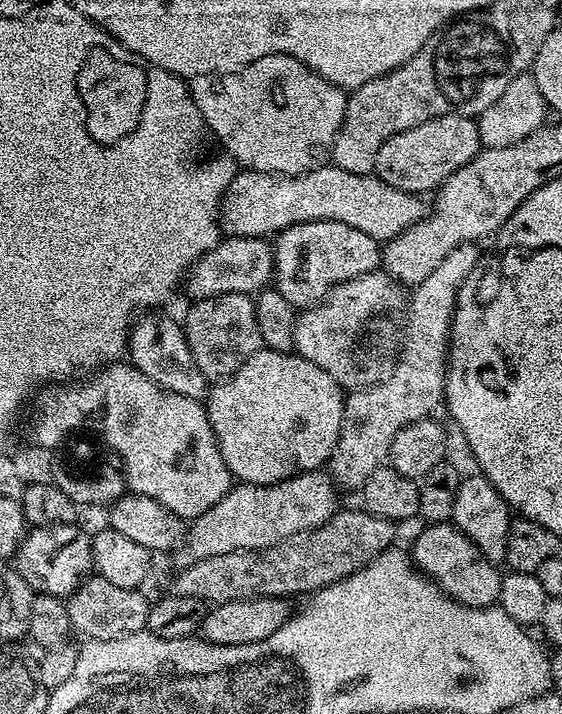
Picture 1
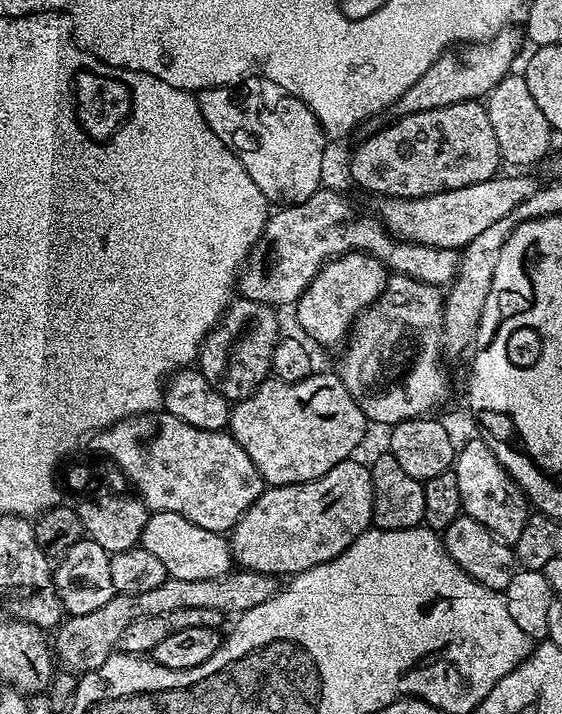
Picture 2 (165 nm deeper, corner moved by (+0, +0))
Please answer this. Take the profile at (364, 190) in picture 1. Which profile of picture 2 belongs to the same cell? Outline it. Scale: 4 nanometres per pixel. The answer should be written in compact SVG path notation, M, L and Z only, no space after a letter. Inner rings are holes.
M500 174L472 186L448 188L428 196L385 196L379 201L378 219L391 236L438 249L462 250L491 225L512 213L538 186L528 176Z

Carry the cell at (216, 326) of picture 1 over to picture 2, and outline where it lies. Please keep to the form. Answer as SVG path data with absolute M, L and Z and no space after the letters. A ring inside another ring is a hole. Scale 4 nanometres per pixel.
M243 298L233 299L215 328L208 333L208 336L202 342L198 357L198 370L208 379L208 384L214 386L214 390L218 390L218 394L225 396L229 402L244 400L255 392L258 385L269 379L272 371L274 346L282 335L280 320L276 316L279 316L277 309L271 308L269 304Z

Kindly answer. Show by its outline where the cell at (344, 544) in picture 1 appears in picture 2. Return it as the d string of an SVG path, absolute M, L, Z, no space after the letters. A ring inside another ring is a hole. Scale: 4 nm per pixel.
M236 570L218 579L200 579L191 582L185 579L169 577L161 586L156 586L141 594L122 595L116 593L110 602L100 606L98 610L89 614L67 617L55 631L54 656L60 660L65 669L75 674L92 672L117 649L122 633L134 621L152 619L154 617L167 617L176 610L184 609L212 609L217 614L233 612L239 614L254 606L268 601L278 590L275 577L267 576L261 572Z

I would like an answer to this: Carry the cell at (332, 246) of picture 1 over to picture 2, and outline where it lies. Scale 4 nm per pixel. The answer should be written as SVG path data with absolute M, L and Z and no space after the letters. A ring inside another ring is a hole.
M348 252L336 260L329 260L294 305L299 331L313 345L321 344L324 348L343 345L357 316L366 311L388 285L389 275L384 264L365 252Z

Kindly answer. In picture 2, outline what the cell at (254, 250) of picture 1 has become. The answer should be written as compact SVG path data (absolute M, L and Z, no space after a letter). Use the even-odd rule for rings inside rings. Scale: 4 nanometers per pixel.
M328 186L321 187L319 192L310 194L306 202L289 204L273 211L269 215L266 226L258 238L240 269L238 277L238 292L243 299L269 304L271 308L283 310L284 307L295 305L301 294L314 282L314 278L322 270L322 266L329 260L336 260L348 252L365 252L384 264L389 273L397 276L409 276L418 282L447 286L456 276L456 268L460 265L458 252L454 249L438 249L430 246L412 244L410 241L399 240L385 230L383 224L375 215L359 216L352 209L352 204L344 196L331 192Z

